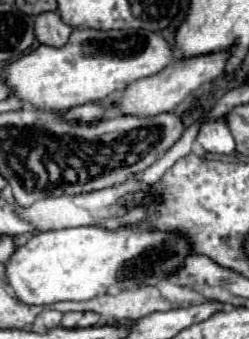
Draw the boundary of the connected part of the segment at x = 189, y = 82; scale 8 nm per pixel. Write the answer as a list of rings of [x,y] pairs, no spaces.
[[[176,49],[174,60],[160,74],[142,78],[140,82],[132,82],[132,86],[128,86],[128,90],[124,90],[124,94],[116,102],[116,106],[124,114],[162,114],[162,112],[170,112],[180,102],[184,102],[190,94],[194,94],[196,90],[214,82],[226,70],[226,64],[228,64],[230,56],[232,54],[228,50],[222,50],[222,52],[210,52],[210,54],[202,54],[202,56],[194,56],[194,58],[184,58],[182,52]]]

